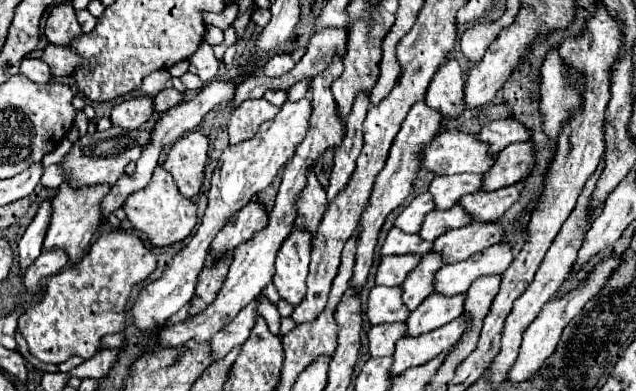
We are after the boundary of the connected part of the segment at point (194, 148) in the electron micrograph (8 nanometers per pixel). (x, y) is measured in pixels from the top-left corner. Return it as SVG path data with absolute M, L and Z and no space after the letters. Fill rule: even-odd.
M191 132L179 138L167 154L163 167L173 176L179 192L185 198L193 198L201 192L207 158L209 146L201 132Z

